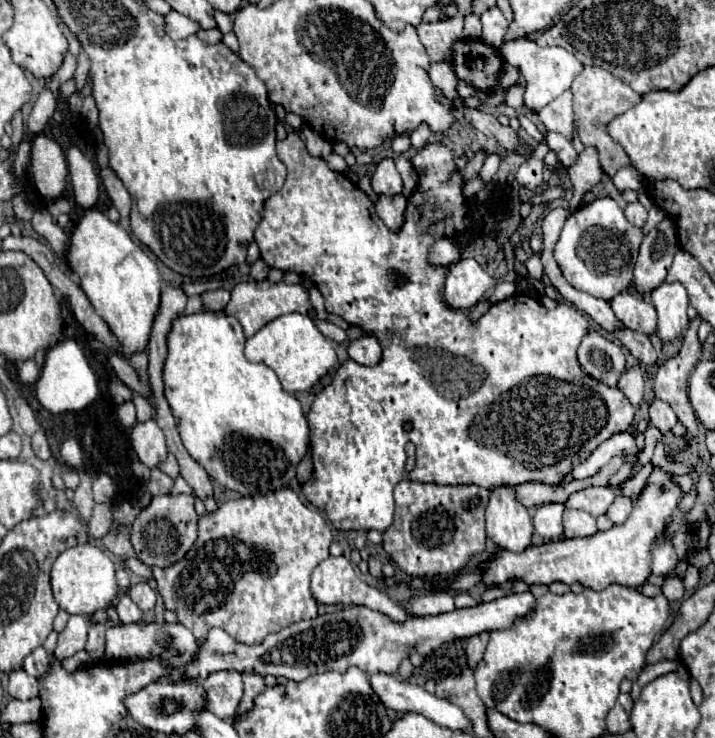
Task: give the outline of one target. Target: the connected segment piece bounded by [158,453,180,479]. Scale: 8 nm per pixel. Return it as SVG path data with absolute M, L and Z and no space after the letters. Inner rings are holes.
M170 453L170 455L168 455L168 459L166 459L164 463L160 463L158 467L160 467L160 471L164 471L166 475L170 475L172 479L176 479L176 477L180 475L180 469L178 469L178 461L176 461L176 457L174 457L172 453Z

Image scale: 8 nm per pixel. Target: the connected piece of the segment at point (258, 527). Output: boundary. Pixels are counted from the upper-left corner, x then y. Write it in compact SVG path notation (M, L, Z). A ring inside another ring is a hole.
M284 487L268 495L226 501L216 513L206 513L198 521L198 541L194 549L166 569L152 567L152 575L166 609L174 611L178 621L188 627L200 643L206 639L210 629L220 627L238 643L258 645L270 633L278 633L300 619L316 617L316 599L312 599L310 593L310 575L314 567L328 557L330 543L332 531L324 517L316 509L306 507L290 487ZM210 543L216 547L206 549Z

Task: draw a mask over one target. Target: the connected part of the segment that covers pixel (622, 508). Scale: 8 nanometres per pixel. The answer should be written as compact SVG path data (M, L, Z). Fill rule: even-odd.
M620 497L620 499L614 499L614 503L610 505L610 509L608 509L606 515L608 515L612 521L624 521L624 519L628 517L630 509L632 509L632 499Z

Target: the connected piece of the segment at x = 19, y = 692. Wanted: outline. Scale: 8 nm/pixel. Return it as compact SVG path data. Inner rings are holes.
M16 669L10 673L8 693L10 693L10 697L20 699L20 701L38 697L38 679L28 675L24 669Z

